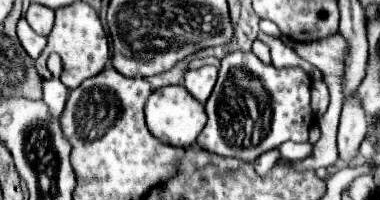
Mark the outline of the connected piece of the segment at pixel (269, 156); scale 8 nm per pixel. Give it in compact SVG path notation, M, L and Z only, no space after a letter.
M278 148L268 150L268 152L260 154L260 156L254 160L254 168L256 168L260 174L264 174L264 172L268 172L268 168L270 168L272 164L276 164L276 162L278 162L278 158L280 158Z

